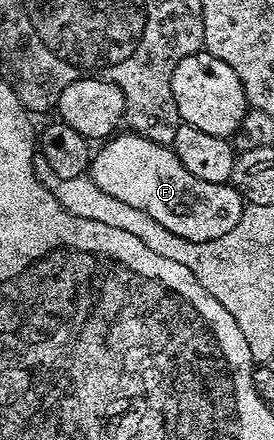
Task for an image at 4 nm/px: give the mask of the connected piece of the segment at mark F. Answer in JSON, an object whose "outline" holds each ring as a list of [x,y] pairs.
{"outline":[[[120,132],[107,139],[101,150],[95,151],[90,167],[90,176],[102,192],[142,208],[146,216],[154,216],[162,228],[174,232],[174,236],[188,242],[209,242],[226,236],[238,224],[246,205],[235,186],[219,182],[210,184],[198,180],[186,168],[171,146],[154,144],[131,132]]]}

